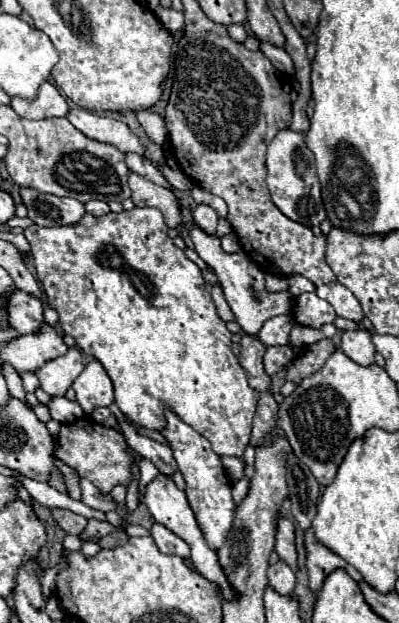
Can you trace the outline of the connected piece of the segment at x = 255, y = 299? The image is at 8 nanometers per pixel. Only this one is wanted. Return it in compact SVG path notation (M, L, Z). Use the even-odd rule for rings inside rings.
M195 223L189 225L189 235L195 243L195 251L199 253L199 257L215 271L217 279L219 279L219 285L223 287L223 293L225 293L225 299L231 307L231 311L235 313L235 321L241 325L241 329L245 333L251 333L251 335L257 335L259 331L259 325L263 325L263 321L275 317L275 315L289 315L291 313L291 293L289 291L283 291L283 293L267 293L263 289L263 271L243 253L225 253L221 247L219 247L219 237L213 237L213 235L207 235L203 233Z

